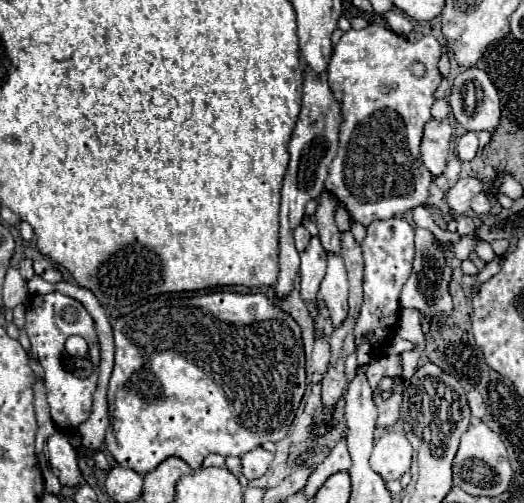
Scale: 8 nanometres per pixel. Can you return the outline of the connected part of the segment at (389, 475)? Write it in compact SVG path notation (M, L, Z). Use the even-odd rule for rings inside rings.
M385 432L373 448L371 468L385 480L399 480L411 466L411 444L403 432Z

